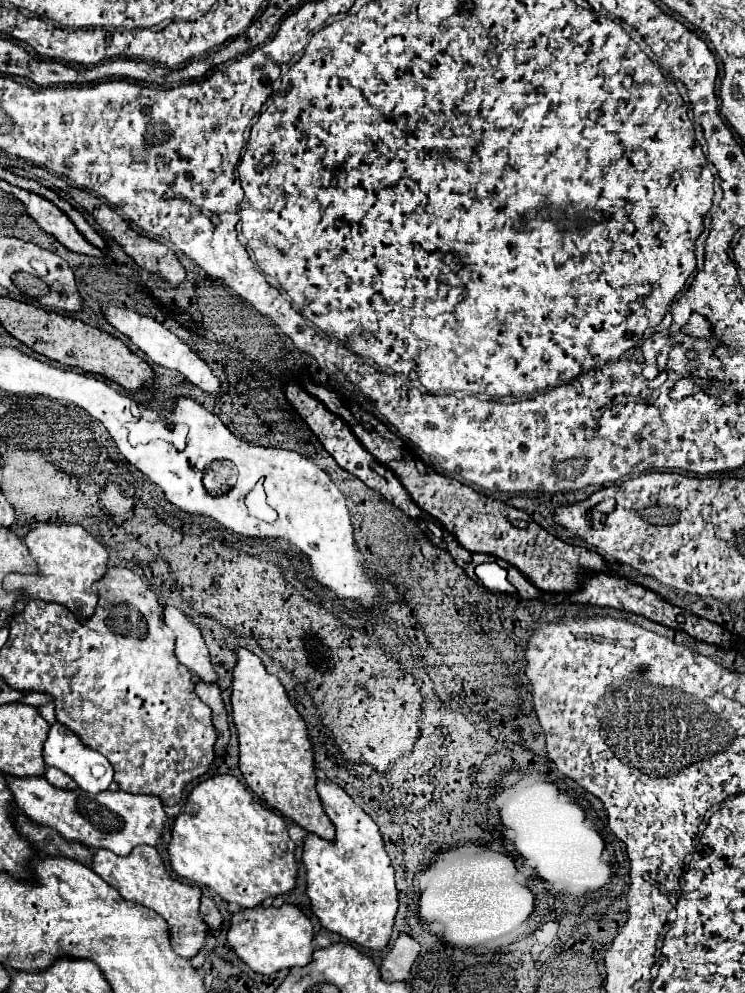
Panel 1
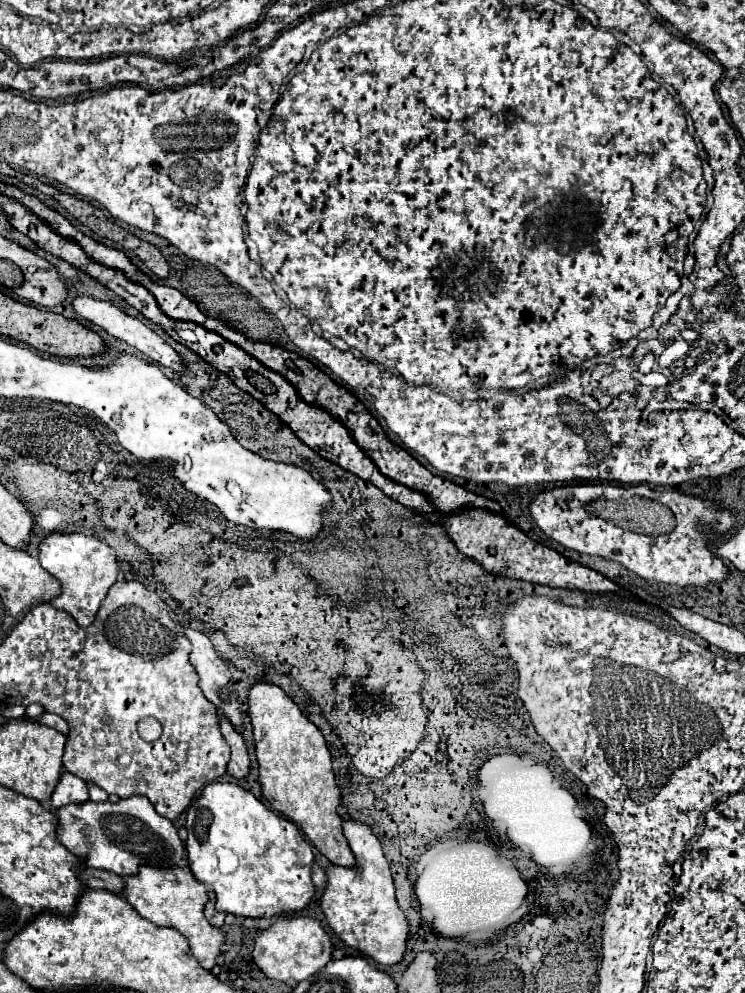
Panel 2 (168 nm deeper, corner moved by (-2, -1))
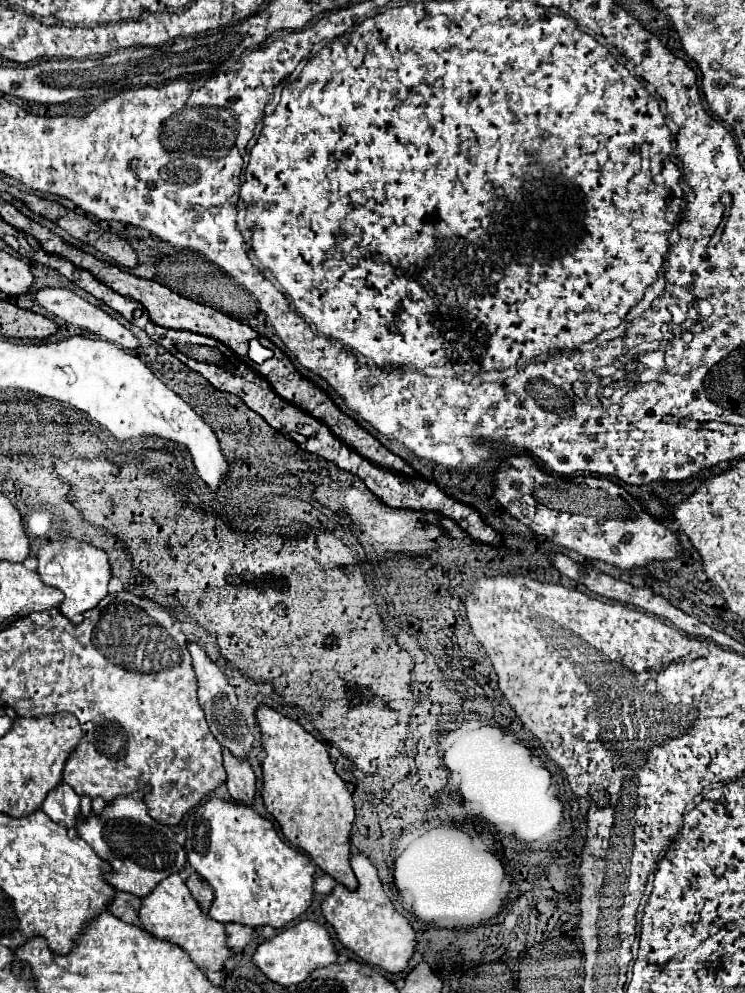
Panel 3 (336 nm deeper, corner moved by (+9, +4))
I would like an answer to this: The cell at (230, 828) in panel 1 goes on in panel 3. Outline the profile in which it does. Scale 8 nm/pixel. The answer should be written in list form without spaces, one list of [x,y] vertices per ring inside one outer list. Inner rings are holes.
[[[207,799],[189,811],[185,829],[187,861],[215,891],[209,909],[211,919],[219,923],[241,923],[249,927],[271,925],[281,929],[313,903],[313,861],[287,845],[275,825],[251,807],[223,799]]]

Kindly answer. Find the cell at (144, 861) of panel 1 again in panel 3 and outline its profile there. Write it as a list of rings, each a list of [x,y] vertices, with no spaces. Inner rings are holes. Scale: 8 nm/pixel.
[[[171,875],[163,879],[155,887],[155,891],[143,899],[143,905],[139,909],[139,919],[145,931],[149,931],[153,937],[165,939],[181,947],[205,975],[209,971],[221,971],[225,961],[233,955],[227,945],[225,927],[201,911],[199,903],[193,899],[191,891],[187,889],[185,881],[179,875]]]

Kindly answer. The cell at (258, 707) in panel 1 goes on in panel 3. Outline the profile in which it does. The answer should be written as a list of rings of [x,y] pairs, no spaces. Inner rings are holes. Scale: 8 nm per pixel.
[[[259,707],[257,719],[267,751],[267,757],[263,759],[261,793],[267,811],[279,823],[281,833],[293,847],[307,853],[337,883],[355,891],[357,879],[349,865],[349,837],[355,819],[353,799],[343,779],[335,773],[325,745],[297,721],[287,719],[269,707]]]

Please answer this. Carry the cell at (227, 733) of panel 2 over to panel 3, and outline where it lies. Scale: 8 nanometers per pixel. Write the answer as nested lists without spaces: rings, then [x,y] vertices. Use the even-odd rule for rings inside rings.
[[[223,749],[225,771],[227,771],[227,789],[237,805],[253,805],[257,777],[249,761],[239,761],[229,751]]]

